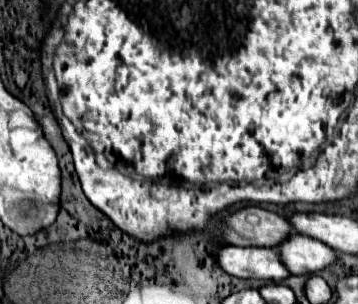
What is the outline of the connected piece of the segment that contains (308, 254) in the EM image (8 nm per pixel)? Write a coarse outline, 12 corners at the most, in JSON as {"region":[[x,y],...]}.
{"region":[[293,234],[279,248],[291,274],[317,274],[337,252]]}

